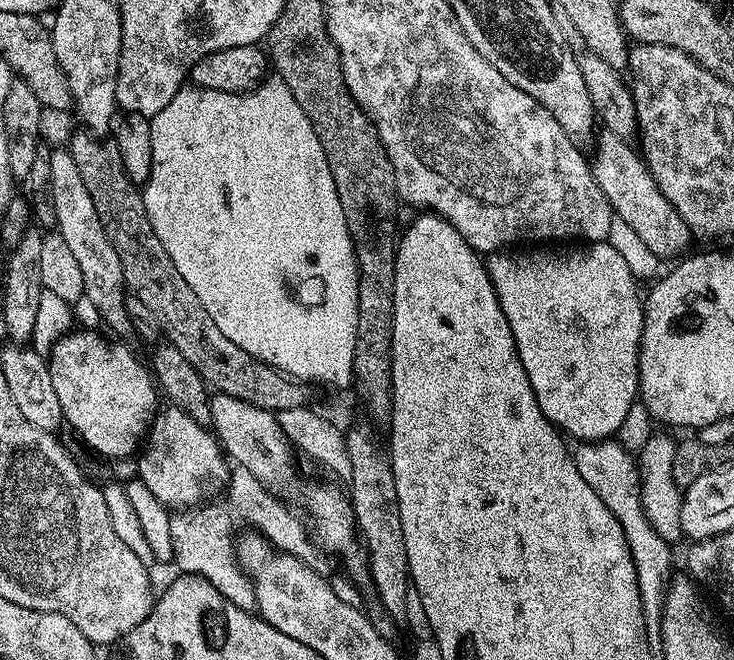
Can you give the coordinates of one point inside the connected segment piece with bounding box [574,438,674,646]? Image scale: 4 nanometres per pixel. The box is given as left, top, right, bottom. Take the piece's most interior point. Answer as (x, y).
(613, 472)

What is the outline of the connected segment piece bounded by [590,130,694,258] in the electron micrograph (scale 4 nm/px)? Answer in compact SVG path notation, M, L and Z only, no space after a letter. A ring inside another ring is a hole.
M607 130L601 133L600 137L595 137L596 153L590 156L590 165L594 182L598 182L602 194L606 194L606 202L610 202L613 217L626 222L626 226L630 226L634 234L638 234L638 238L642 238L642 242L646 242L646 246L650 246L658 257L679 257L687 253L688 243L694 240L694 233L662 194L656 179L649 174L641 153L635 147L632 149L625 137Z

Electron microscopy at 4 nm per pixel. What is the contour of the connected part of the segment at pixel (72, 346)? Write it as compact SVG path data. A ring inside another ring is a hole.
M72 330L61 337L47 357L50 382L54 382L54 394L58 394L67 427L72 427L94 451L113 458L128 458L143 445L156 418L158 385L147 363L140 364L126 345L104 341L100 334L96 330Z

